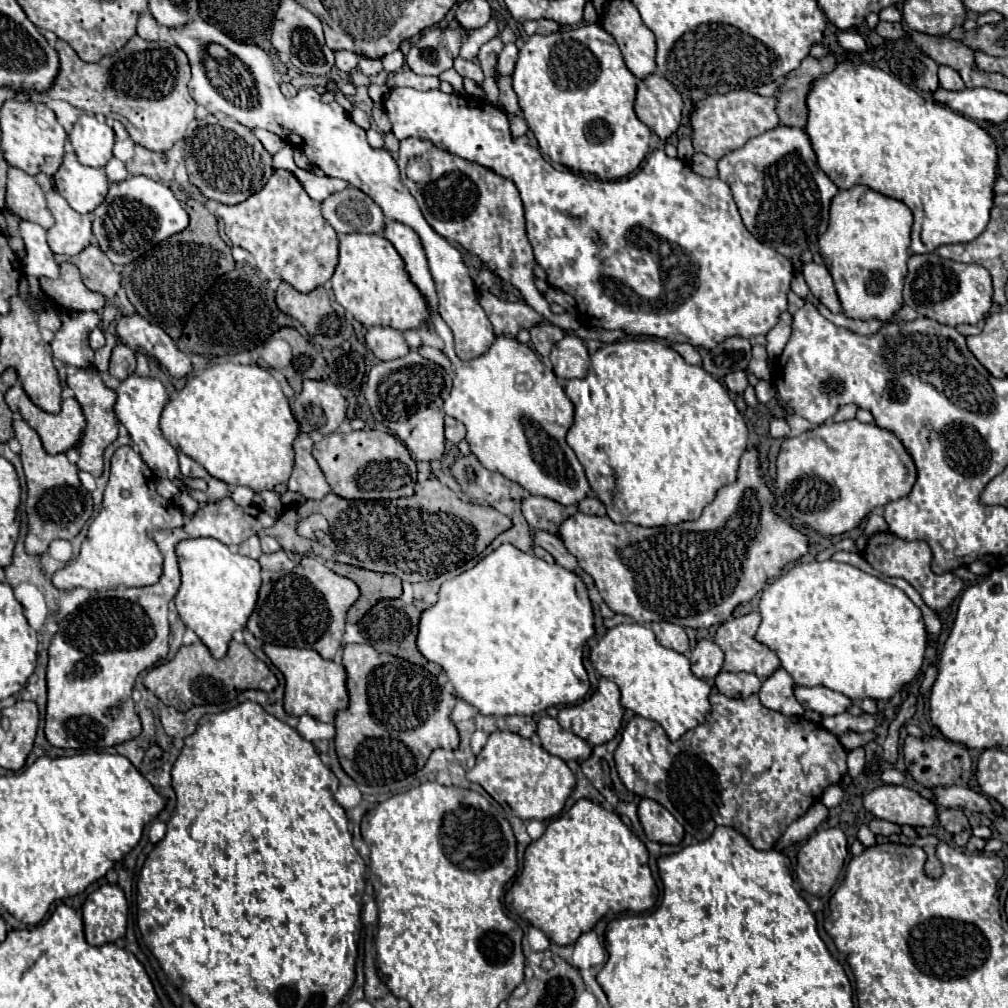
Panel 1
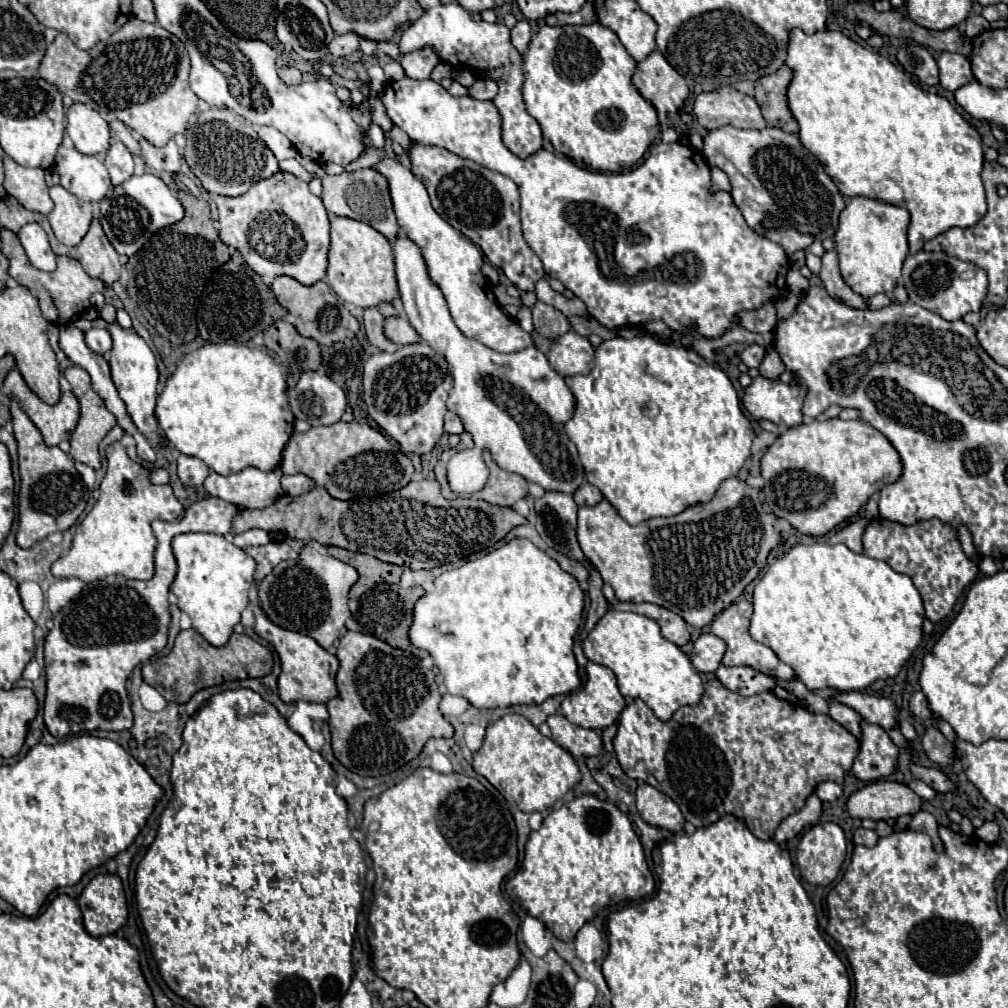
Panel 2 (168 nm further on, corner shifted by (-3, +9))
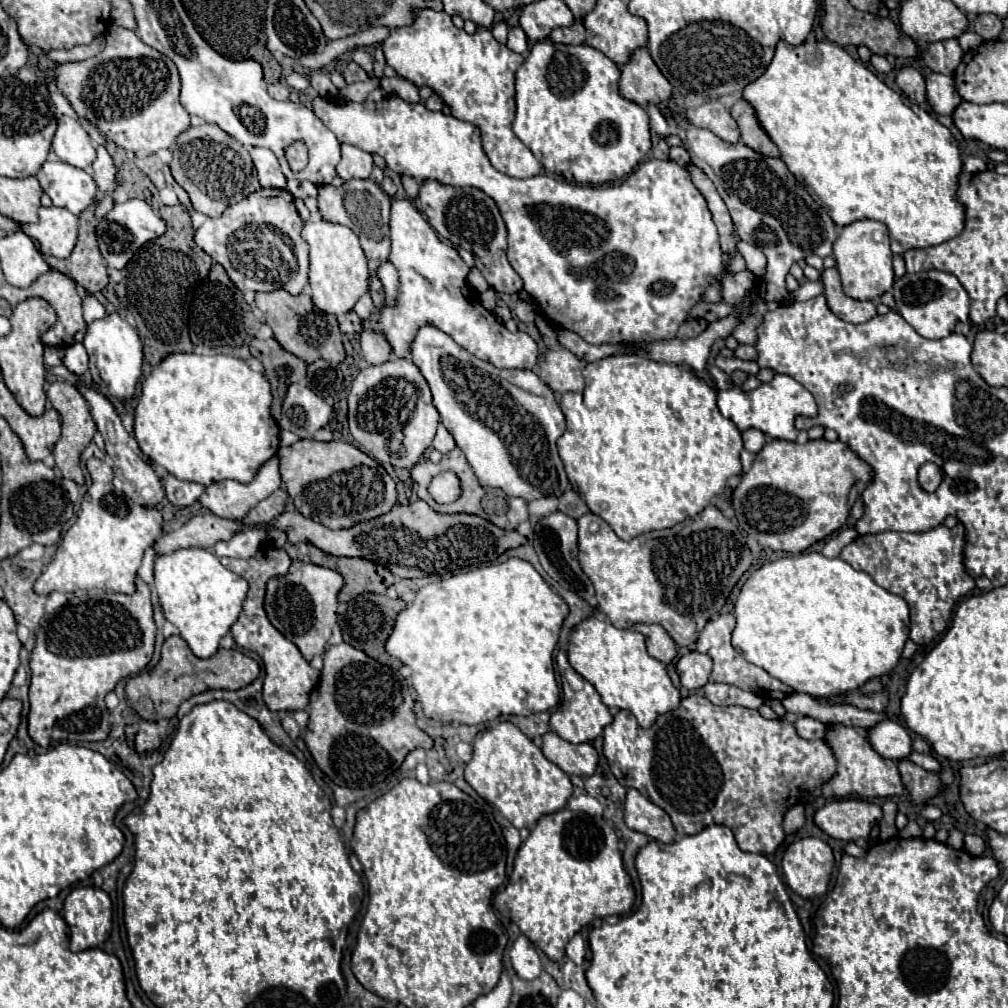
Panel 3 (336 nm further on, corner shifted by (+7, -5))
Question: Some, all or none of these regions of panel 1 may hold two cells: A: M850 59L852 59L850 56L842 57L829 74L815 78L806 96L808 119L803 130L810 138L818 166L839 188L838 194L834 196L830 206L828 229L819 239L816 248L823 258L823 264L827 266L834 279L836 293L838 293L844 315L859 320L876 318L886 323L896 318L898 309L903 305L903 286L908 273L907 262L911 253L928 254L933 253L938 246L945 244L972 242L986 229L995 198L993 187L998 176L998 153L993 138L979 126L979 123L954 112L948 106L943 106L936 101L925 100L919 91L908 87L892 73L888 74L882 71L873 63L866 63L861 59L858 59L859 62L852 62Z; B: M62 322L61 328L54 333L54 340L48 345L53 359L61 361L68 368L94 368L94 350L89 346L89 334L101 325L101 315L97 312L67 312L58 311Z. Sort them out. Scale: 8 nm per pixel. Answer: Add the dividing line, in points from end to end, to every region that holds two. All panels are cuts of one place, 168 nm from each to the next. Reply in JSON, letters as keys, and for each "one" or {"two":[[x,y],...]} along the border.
{"A":{"two":[[839,190],[860,184],[901,201],[912,214],[909,244],[911,252]]},"B":"one"}

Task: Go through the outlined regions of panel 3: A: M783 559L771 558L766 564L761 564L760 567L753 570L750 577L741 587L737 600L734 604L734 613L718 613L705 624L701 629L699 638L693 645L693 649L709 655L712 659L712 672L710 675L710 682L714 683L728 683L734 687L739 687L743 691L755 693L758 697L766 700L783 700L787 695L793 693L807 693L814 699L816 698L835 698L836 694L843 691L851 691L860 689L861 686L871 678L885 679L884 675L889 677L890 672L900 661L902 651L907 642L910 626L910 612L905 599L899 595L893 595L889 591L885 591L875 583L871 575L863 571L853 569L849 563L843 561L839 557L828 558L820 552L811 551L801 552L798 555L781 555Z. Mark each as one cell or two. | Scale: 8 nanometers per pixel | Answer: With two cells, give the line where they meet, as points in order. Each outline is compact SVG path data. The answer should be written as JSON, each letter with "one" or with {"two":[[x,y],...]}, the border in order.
{"A":{"two":[[733,613],[735,624],[731,631],[732,646],[746,660],[760,666],[796,691]]}}

